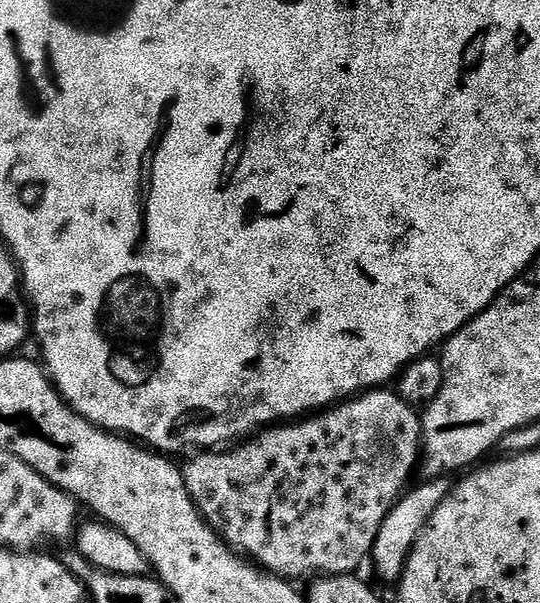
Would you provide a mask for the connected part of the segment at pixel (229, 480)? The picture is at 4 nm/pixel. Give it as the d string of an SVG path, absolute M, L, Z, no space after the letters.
M372 389L369 391L362 392L358 397L352 397L342 403L336 403L334 407L330 409L324 409L318 413L312 414L310 417L300 418L298 421L288 422L286 425L272 425L269 427L264 427L262 431L242 440L236 442L234 445L228 446L226 449L212 449L210 451L201 451L192 454L190 458L186 460L187 464L182 464L181 470L183 473L183 480L185 481L185 489L189 493L189 497L192 502L195 503L195 507L202 515L203 520L211 526L216 533L218 533L220 539L224 541L229 541L229 546L232 551L246 557L250 562L258 565L262 570L272 574L278 575L280 579L286 579L288 581L296 581L295 579L303 579L306 575L311 576L325 576L325 575L349 575L358 572L359 566L364 562L368 562L369 556L371 554L371 547L375 543L375 538L377 533L381 529L381 525L385 521L385 517L391 510L395 508L397 500L404 494L405 488L408 486L407 481L410 479L411 474L417 471L417 468L421 463L421 444L423 441L423 425L421 422L421 415L416 408L410 407L400 395L398 395L394 390L387 391L391 389Z

